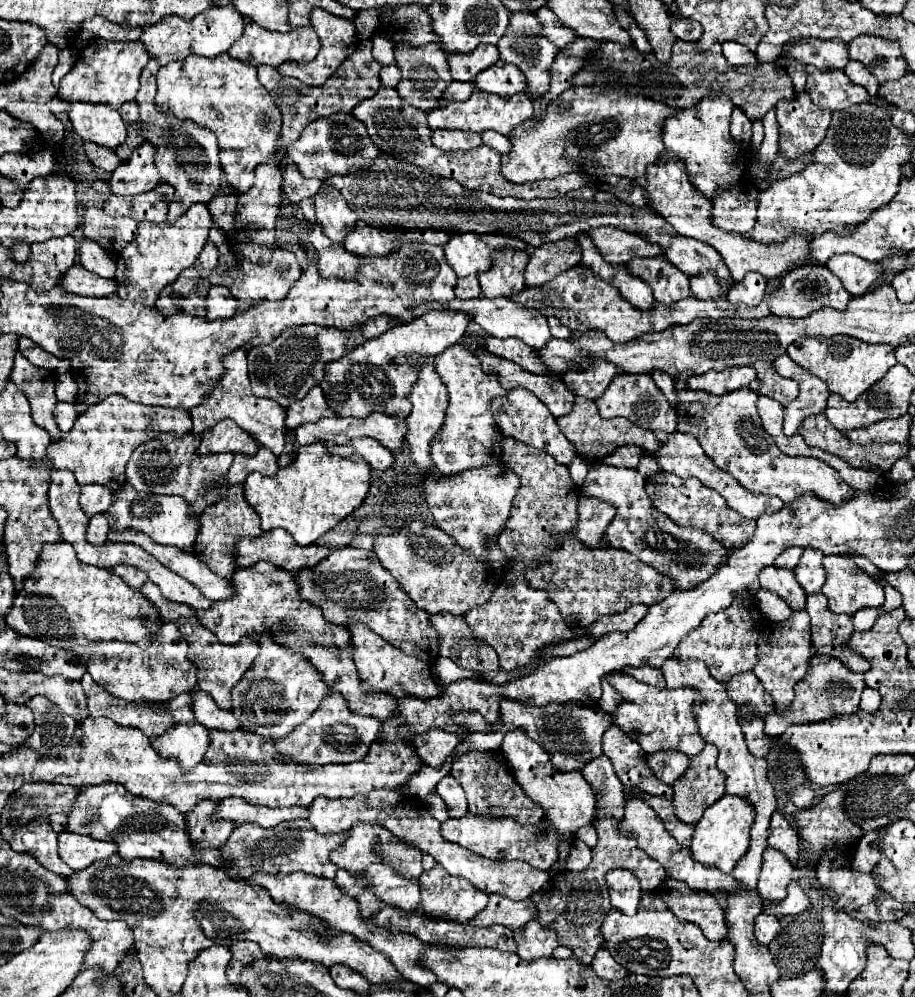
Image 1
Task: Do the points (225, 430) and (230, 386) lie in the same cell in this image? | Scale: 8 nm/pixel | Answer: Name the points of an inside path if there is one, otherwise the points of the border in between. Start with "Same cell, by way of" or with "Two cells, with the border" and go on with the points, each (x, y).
Two cells, with the border (202, 435), (203, 432), (208, 431), (217, 422), (224, 419), (233, 419), (234, 423), (238, 424), (238, 427), (244, 428), (252, 436)

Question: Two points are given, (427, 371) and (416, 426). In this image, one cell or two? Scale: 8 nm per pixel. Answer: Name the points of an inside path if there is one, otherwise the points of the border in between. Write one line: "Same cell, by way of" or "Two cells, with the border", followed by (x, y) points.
Same cell, by way of (431, 398)

